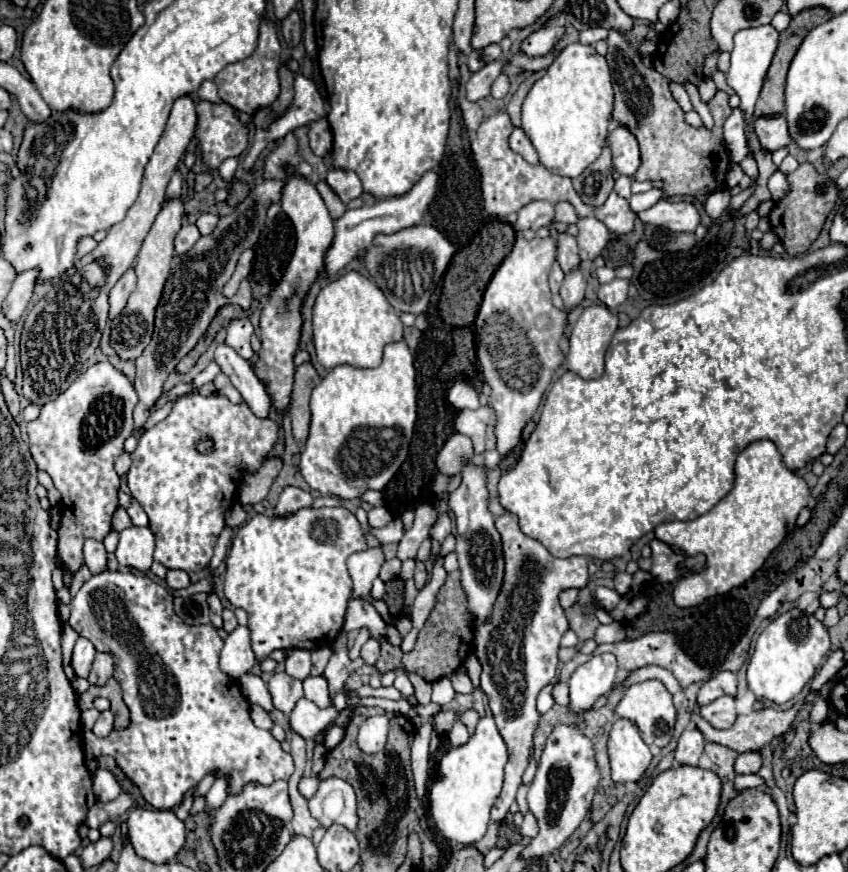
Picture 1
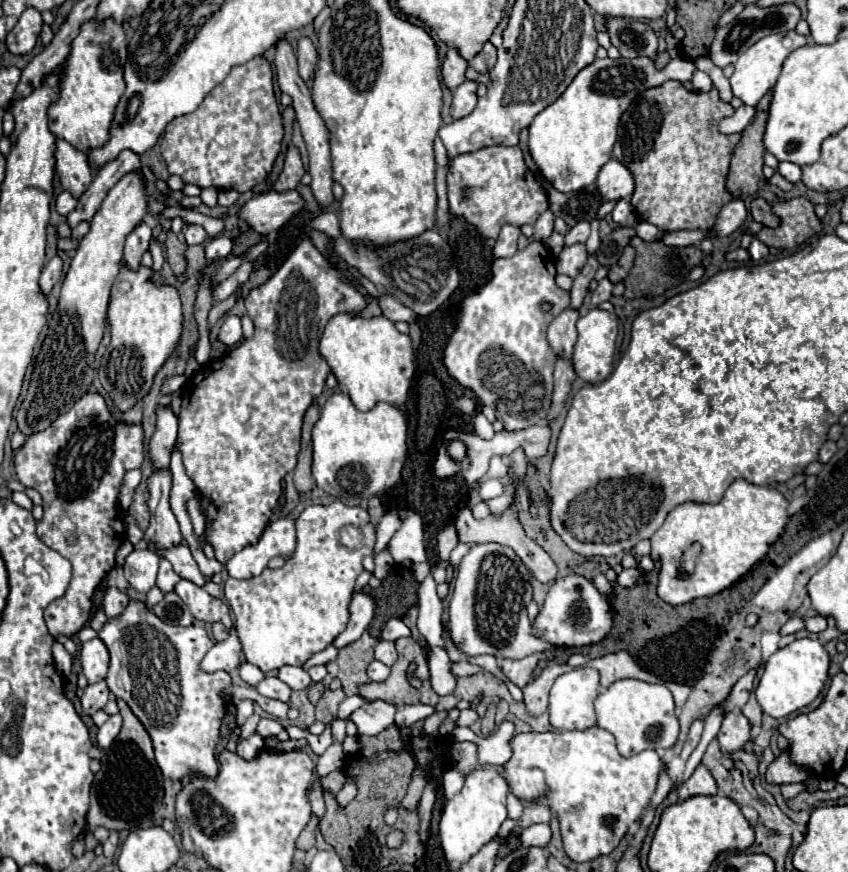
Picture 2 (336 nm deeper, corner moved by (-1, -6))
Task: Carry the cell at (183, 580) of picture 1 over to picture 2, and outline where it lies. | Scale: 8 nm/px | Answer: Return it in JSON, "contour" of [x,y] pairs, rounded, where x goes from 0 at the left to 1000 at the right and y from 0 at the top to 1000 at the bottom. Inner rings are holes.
{"contour":[[[213,664],[206,673],[206,680],[221,692],[221,696],[225,698],[230,710],[244,712],[244,714],[261,712],[268,721],[275,719],[275,712],[270,708],[270,694],[261,687],[249,685],[242,675],[232,673],[230,669],[225,669],[221,664]]]}

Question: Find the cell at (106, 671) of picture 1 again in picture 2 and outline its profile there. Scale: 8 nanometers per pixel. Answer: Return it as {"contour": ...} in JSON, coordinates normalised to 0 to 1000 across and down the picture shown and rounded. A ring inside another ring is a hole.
{"contour":[[[114,781],[114,783],[103,786],[103,788],[98,790],[98,799],[96,799],[98,818],[110,820],[112,815],[121,813],[126,804],[129,804],[129,788],[126,788],[124,781]]]}

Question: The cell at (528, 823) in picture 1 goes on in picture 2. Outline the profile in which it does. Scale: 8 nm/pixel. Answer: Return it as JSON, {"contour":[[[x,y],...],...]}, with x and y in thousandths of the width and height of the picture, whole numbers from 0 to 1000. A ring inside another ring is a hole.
{"contour":[[[645,944],[626,946],[626,948],[617,951],[617,955],[614,955],[617,971],[640,971],[647,967],[647,962],[650,962],[650,951]]]}

